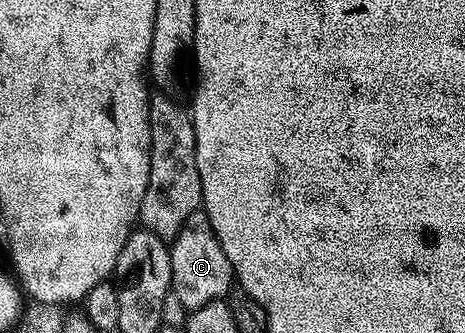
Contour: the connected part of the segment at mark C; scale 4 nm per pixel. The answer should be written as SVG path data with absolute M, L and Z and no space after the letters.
M197 210L186 218L182 230L170 242L170 270L172 271L171 295L182 302L186 310L206 306L206 302L225 299L233 291L234 277L230 258L210 226L210 218L202 210Z

